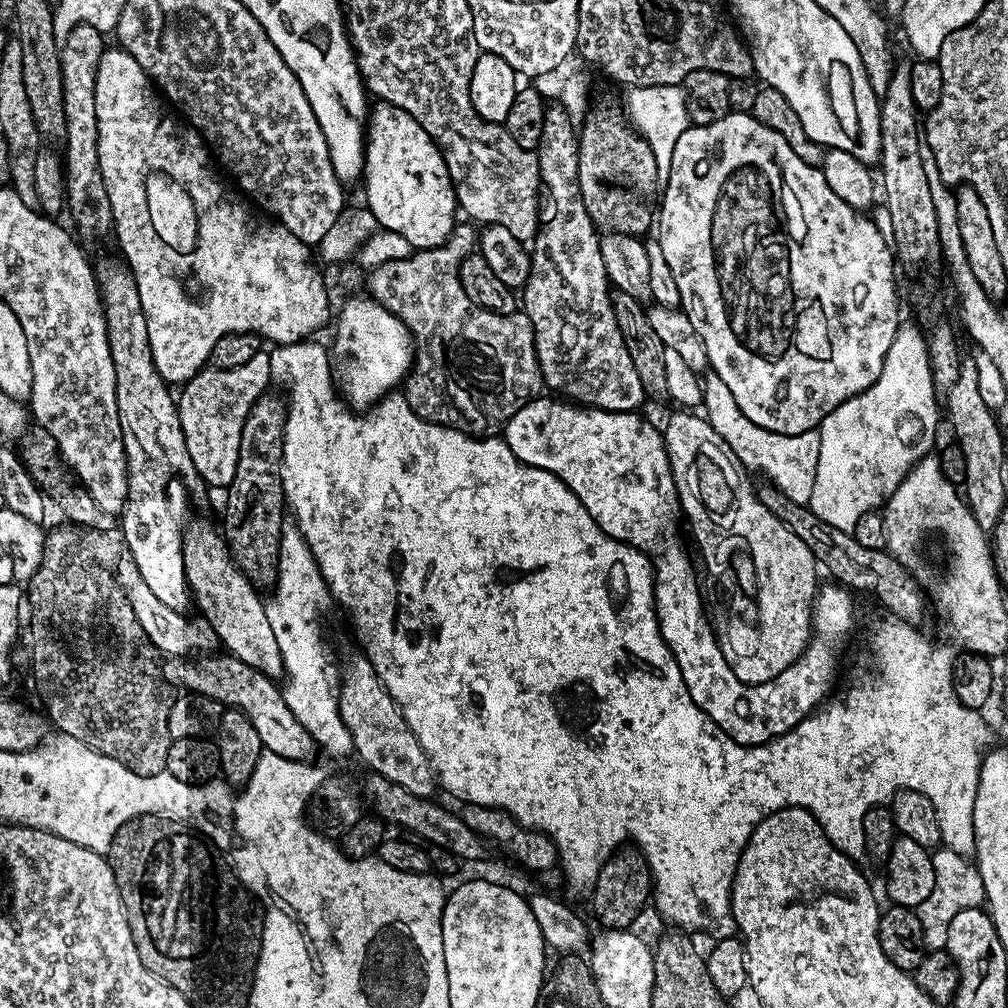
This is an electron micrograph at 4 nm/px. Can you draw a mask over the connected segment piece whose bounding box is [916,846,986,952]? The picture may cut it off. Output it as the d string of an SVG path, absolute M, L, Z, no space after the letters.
M942 846L932 852L931 865L934 866L934 887L928 898L919 904L916 913L923 930L925 949L928 952L938 952L947 947L949 923L954 920L955 914L979 907L986 897L980 871L971 859Z

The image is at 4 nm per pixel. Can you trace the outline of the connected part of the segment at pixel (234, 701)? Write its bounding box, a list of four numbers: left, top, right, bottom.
[162,654,314,761]

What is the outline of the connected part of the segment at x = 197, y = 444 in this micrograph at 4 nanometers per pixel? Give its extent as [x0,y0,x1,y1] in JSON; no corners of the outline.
[178,350,272,490]

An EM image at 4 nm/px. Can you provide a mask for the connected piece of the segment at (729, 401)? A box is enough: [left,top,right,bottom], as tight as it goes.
[702,375,821,505]

